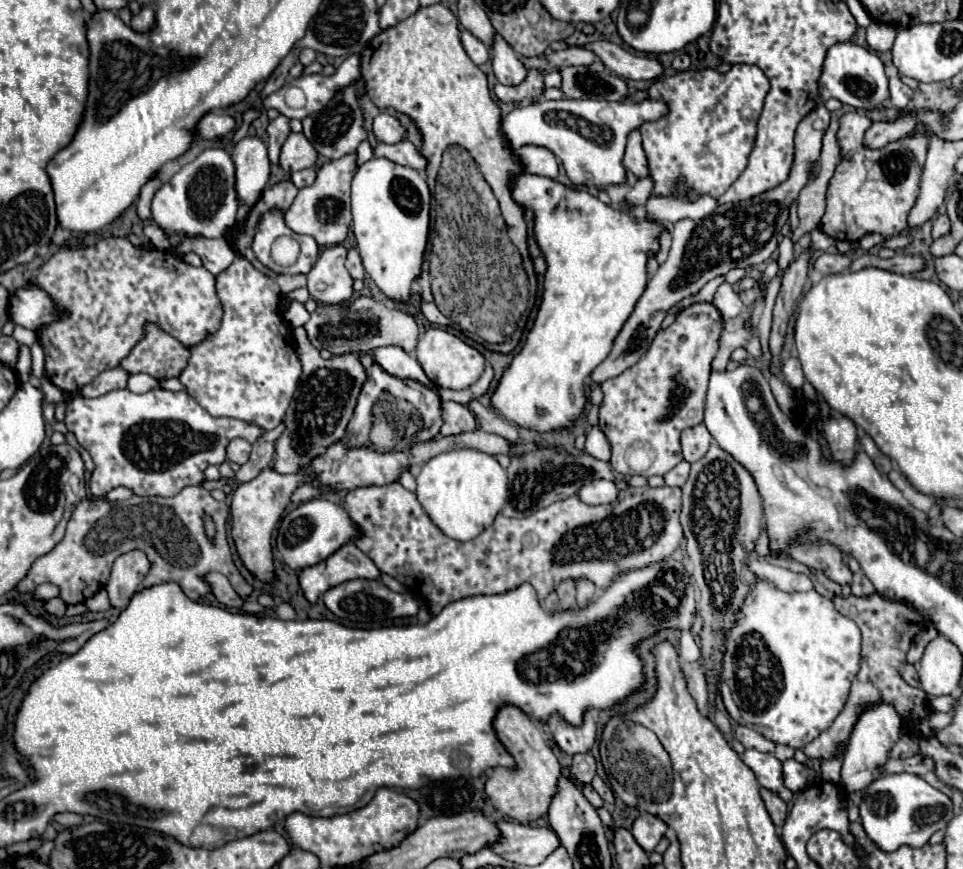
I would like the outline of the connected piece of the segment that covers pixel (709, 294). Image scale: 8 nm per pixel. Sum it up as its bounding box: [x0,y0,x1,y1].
[680,277,724,309]

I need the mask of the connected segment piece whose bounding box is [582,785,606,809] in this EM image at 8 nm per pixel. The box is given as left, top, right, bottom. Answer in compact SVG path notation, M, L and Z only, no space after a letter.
M584 785L584 787L582 787L582 793L584 793L584 797L586 797L594 807L606 809L606 803L604 803L604 801L602 801L602 797L594 791L594 787L592 787L592 785Z

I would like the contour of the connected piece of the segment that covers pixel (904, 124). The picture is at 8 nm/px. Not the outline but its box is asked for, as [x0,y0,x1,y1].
[864,115,918,149]

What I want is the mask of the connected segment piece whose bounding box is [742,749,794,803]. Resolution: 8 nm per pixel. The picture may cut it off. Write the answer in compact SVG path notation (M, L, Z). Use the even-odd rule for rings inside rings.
M746 749L742 755L742 761L754 771L762 787L772 789L774 793L780 793L780 797L784 797L784 801L788 803L793 801L794 793L788 791L782 781L782 761L778 761L770 753L762 753L756 749Z

